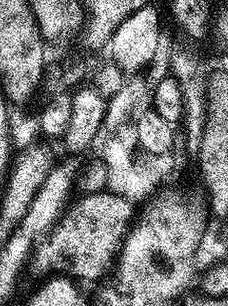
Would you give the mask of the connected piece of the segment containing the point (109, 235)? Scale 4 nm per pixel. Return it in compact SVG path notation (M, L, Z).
M110 190L85 193L79 198L58 221L58 225L49 236L48 247L54 251L55 258L62 265L70 268L68 272L73 279L96 282L111 273L134 224L136 206Z

